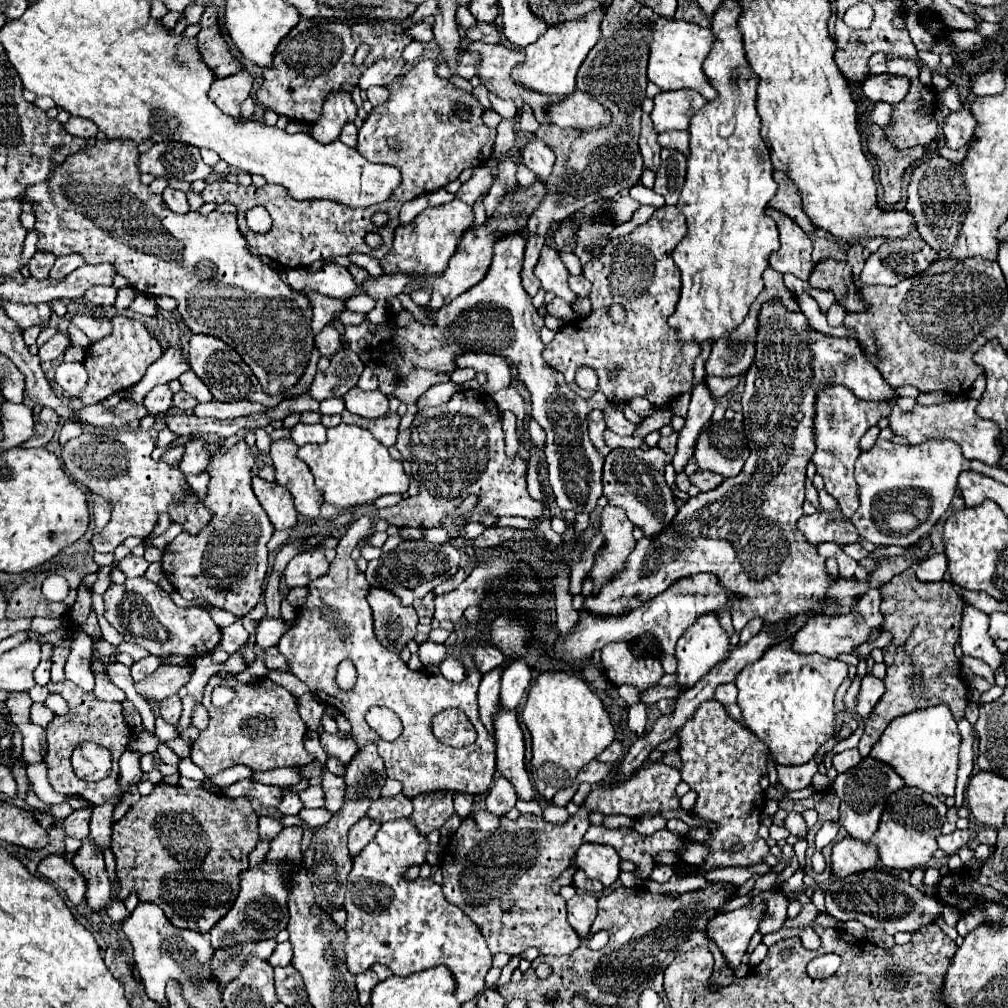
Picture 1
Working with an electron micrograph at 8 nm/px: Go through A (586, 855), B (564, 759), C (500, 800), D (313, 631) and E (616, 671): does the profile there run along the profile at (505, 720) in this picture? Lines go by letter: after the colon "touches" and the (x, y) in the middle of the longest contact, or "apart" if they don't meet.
A: apart
B: touches (533, 784)
C: touches (512, 785)
D: touches (495, 752)
E: apart

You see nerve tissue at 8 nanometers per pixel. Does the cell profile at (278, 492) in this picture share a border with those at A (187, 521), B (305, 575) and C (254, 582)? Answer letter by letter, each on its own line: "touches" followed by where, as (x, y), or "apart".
A: apart
B: apart
C: touches (260, 503)

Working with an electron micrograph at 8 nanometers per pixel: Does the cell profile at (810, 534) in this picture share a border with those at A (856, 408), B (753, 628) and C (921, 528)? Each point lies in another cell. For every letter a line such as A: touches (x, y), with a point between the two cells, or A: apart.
A: touches (844, 515)
B: apart
C: touches (856, 528)

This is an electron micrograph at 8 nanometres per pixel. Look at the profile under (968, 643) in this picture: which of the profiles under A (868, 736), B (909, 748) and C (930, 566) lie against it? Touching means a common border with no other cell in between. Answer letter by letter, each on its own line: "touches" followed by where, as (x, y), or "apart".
A: touches (960, 622)
B: apart
C: apart

